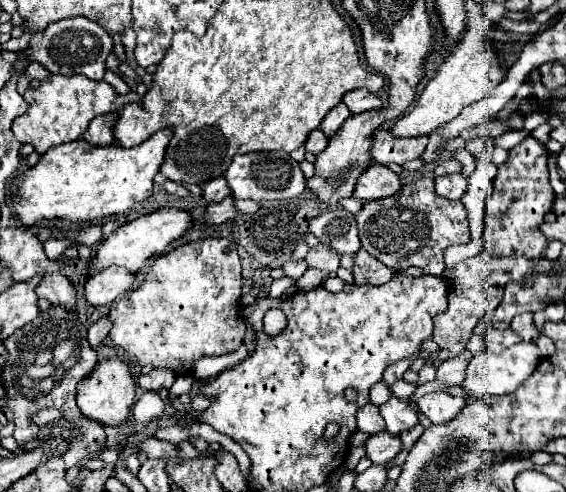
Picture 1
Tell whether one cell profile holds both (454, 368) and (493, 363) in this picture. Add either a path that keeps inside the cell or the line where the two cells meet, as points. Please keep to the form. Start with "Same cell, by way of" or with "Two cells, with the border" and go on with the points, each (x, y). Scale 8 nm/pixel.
Two cells, with the border (461, 386), (461, 383), (464, 383), (465, 380), (465, 371), (468, 369), (470, 360), (473, 358), (473, 356)

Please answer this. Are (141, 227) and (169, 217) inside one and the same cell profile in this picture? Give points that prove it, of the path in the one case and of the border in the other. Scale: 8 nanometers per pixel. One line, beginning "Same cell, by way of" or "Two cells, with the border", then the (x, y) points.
Same cell, by way of (155, 224)

